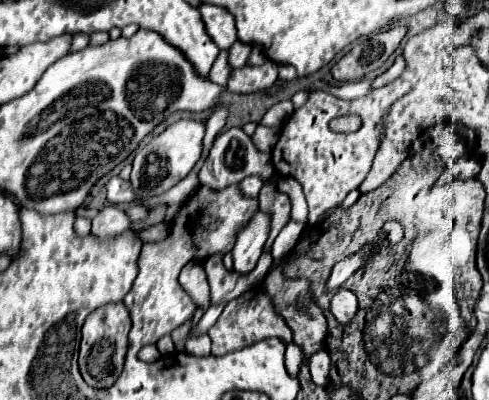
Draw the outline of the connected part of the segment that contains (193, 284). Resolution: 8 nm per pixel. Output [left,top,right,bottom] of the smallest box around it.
[178,263,210,307]

